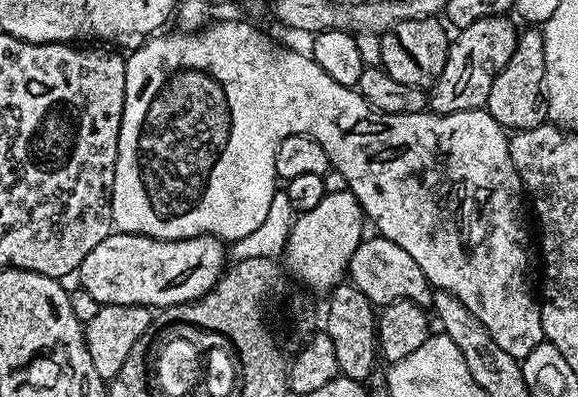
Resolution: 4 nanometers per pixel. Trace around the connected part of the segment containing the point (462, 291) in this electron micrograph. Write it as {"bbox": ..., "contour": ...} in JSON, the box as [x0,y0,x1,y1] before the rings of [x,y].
{"bbox":[110,21,544,359],"contour":[[[211,21],[209,24],[201,27],[197,32],[177,32],[178,34],[159,33],[157,36],[147,37],[141,46],[131,49],[126,58],[126,79],[124,80],[124,112],[120,120],[120,136],[118,137],[118,159],[116,160],[116,172],[114,173],[114,183],[112,184],[112,196],[110,203],[112,204],[112,220],[114,221],[113,229],[120,234],[143,234],[149,238],[159,238],[160,240],[184,240],[185,238],[195,238],[201,234],[210,234],[213,238],[221,238],[223,242],[232,244],[236,240],[240,240],[244,236],[248,236],[251,232],[256,232],[256,228],[260,228],[264,216],[268,216],[268,208],[272,208],[272,200],[276,191],[280,186],[280,179],[276,170],[276,156],[280,149],[280,144],[287,140],[290,136],[297,134],[306,134],[312,140],[319,142],[320,147],[327,152],[333,173],[338,173],[343,178],[345,189],[351,190],[356,196],[356,200],[362,206],[362,213],[367,219],[374,221],[374,226],[379,235],[388,240],[392,240],[392,244],[400,244],[400,248],[404,248],[404,252],[408,252],[408,256],[412,256],[412,260],[416,260],[416,264],[420,264],[420,272],[424,272],[424,276],[429,280],[431,287],[439,290],[446,290],[448,293],[454,294],[457,300],[463,302],[464,306],[472,312],[480,320],[480,324],[486,326],[486,330],[491,334],[492,340],[504,348],[508,355],[523,359],[538,344],[543,342],[544,335],[542,332],[542,307],[539,299],[536,297],[536,286],[530,283],[530,254],[522,247],[522,242],[526,242],[530,238],[530,234],[526,230],[522,230],[522,198],[523,189],[522,182],[518,178],[518,173],[512,162],[512,152],[510,151],[510,139],[507,131],[496,121],[487,110],[465,110],[464,112],[452,112],[451,114],[436,114],[433,112],[423,112],[420,114],[383,114],[382,111],[374,109],[367,102],[363,94],[359,94],[353,86],[345,86],[336,80],[332,80],[332,76],[328,76],[328,72],[324,72],[324,68],[320,68],[320,64],[309,53],[297,54],[294,50],[278,50],[276,51],[273,44],[268,40],[267,36],[261,34],[256,27],[250,22],[217,22]]]}

